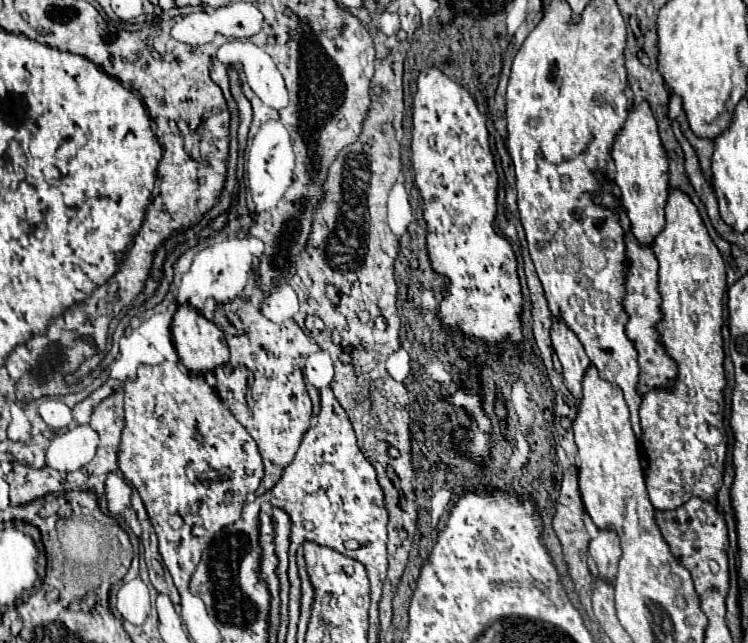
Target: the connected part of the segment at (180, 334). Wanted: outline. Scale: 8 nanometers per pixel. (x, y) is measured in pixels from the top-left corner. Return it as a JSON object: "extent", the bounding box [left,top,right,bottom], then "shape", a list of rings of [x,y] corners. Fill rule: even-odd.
{"extent":[172,304,230,374],"shape":[[[180,304],[176,308],[176,312],[172,316],[172,336],[174,336],[174,346],[176,346],[176,352],[178,352],[180,360],[194,374],[206,374],[208,370],[214,370],[216,366],[226,364],[228,358],[230,358],[224,332],[220,332],[220,328],[216,324],[206,320],[190,304]]]}

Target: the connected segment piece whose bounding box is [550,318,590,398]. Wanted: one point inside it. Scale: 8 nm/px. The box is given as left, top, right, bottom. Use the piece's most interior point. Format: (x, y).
(571, 353)

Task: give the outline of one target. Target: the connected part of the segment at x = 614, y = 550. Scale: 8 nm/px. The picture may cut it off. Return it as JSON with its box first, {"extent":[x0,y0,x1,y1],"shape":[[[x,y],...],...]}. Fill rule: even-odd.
{"extent":[590,530,620,582],"shape":[[[600,530],[598,538],[590,542],[590,556],[598,574],[608,582],[614,582],[620,560],[620,538],[616,536],[616,532]]]}

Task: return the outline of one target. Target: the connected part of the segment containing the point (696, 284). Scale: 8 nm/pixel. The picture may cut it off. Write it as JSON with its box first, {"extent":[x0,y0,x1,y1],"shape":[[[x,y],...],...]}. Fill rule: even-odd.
{"extent":[640,188,726,510],"shape":[[[678,188],[668,190],[666,200],[666,226],[654,238],[652,250],[660,262],[660,294],[662,294],[662,320],[658,324],[662,344],[668,356],[678,364],[678,380],[674,390],[652,390],[642,398],[640,404],[640,462],[646,476],[650,502],[658,510],[674,510],[692,496],[706,500],[716,498],[716,490],[722,486],[726,439],[724,436],[724,350],[722,350],[722,296],[726,292],[726,266],[720,250],[710,238],[696,204]],[[680,470],[692,470],[692,482],[684,482]]]}

